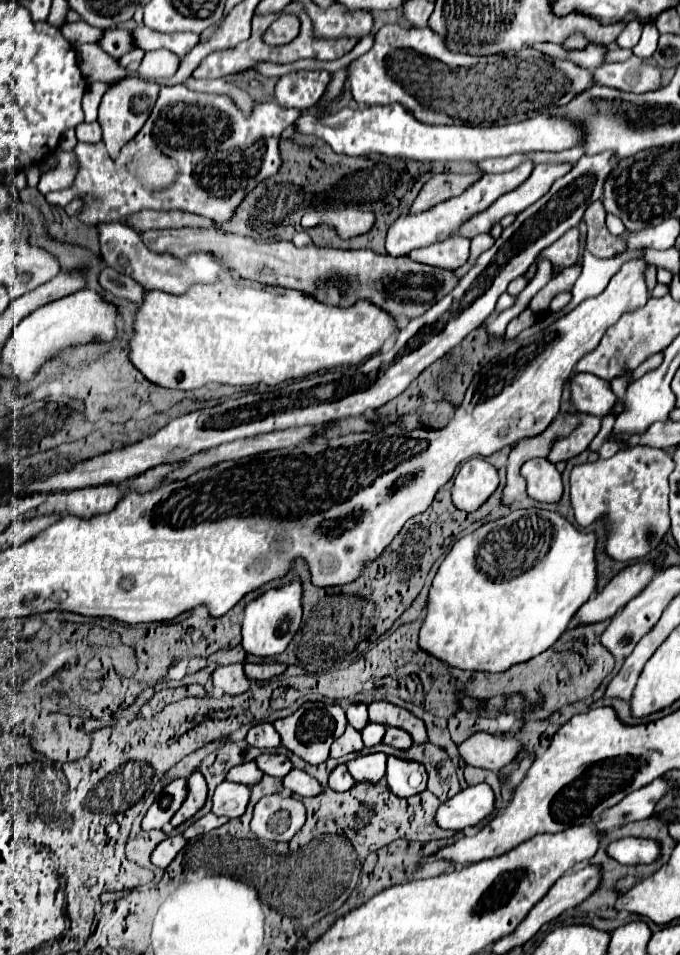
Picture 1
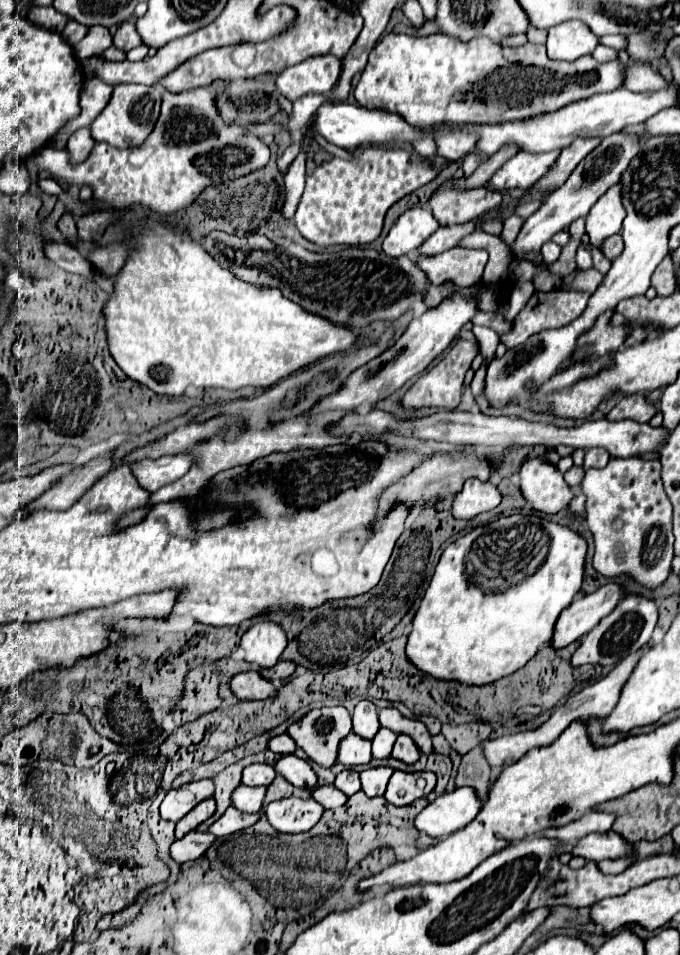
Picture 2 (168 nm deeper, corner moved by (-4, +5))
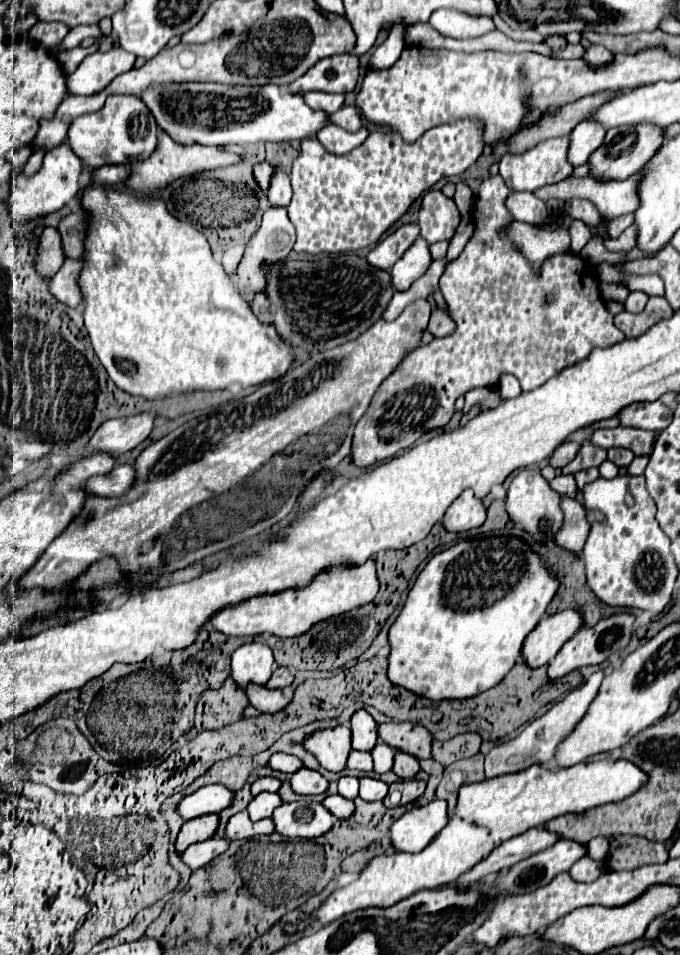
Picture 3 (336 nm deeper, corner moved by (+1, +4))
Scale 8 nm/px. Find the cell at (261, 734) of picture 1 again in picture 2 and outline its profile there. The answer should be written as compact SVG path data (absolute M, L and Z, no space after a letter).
M278 734L278 736L270 738L268 748L272 752L278 752L278 754L292 754L294 748L296 748L296 744L294 744L294 740L288 734Z

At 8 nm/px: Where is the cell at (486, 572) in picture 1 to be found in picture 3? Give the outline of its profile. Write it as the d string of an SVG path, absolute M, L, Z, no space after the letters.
M481 537L481 539L469 539L469 541L461 541L441 553L437 553L427 565L425 569L417 575L413 587L409 589L409 595L395 619L395 623L389 629L389 667L387 667L387 677L391 681L391 685L395 687L403 687L419 697L431 699L431 701L443 701L443 699L469 699L475 697L491 687L495 687L507 673L509 669L515 665L515 661L521 655L521 645L525 641L525 637L537 627L541 615L547 611L547 605L551 603L551 599L555 597L559 583L557 579L545 569L543 561L529 551L529 547L525 547L525 543L521 539L515 537Z

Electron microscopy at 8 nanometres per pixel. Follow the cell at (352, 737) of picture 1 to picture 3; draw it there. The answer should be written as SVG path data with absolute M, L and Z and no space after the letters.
M351 751L349 755L349 761L347 761L347 767L349 769L359 769L359 771L373 771L373 761L371 761L371 755L365 753L365 751Z

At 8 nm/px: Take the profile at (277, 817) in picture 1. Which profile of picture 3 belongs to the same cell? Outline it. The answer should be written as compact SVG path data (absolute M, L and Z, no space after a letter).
M293 801L275 809L273 823L285 837L317 839L333 829L335 817L319 801Z

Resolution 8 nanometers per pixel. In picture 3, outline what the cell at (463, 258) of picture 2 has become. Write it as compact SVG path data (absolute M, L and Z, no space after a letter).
M499 175L485 179L475 193L473 205L473 237L467 241L463 253L445 267L439 279L439 289L445 297L449 317L455 321L455 333L433 339L427 347L419 347L407 355L401 365L381 383L369 409L359 419L353 441L351 459L357 467L369 467L383 459L395 457L401 449L409 449L417 439L433 429L441 429L449 423L455 411L455 401L471 389L499 385L501 375L511 373L519 379L523 391L541 387L547 379L555 377L565 367L583 361L595 347L611 347L625 339L625 335L613 325L613 315L601 301L599 283L593 277L591 265L585 263L577 253L559 253L543 261L539 271L521 255L511 237L505 233L507 225L513 223L505 199L511 195Z

